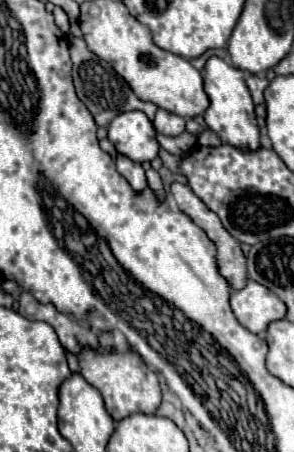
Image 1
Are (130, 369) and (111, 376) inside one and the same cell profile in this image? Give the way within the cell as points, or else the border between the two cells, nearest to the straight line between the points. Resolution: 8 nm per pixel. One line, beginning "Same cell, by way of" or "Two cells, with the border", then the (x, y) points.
Same cell, by way of (120, 373)

